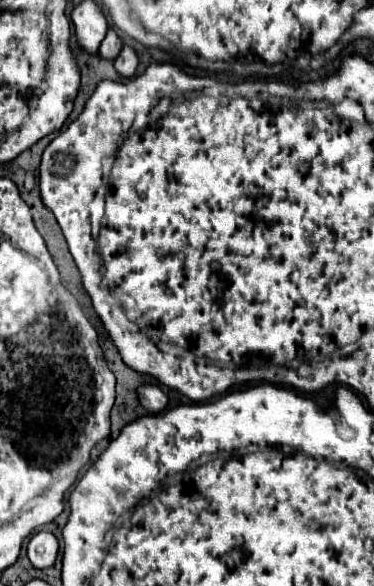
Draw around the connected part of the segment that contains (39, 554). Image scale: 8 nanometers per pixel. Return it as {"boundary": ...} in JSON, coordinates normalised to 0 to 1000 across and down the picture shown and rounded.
{"boundary":[[[102,908],[75,928],[75,952],[91,969],[134,969],[155,949],[155,922],[139,908]]]}

